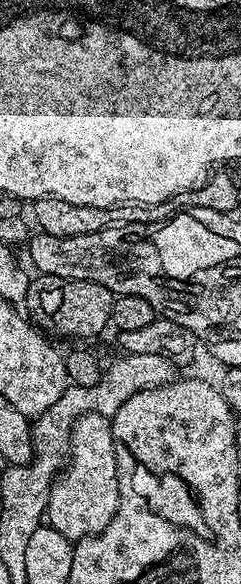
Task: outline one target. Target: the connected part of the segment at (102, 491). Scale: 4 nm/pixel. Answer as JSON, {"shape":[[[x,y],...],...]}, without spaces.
{"shape":[[[96,413],[80,416],[72,428],[68,461],[50,490],[45,521],[68,539],[90,538],[108,528],[118,511],[119,500],[116,448],[110,418]]]}

